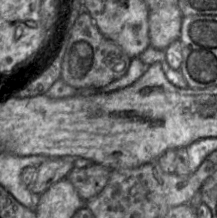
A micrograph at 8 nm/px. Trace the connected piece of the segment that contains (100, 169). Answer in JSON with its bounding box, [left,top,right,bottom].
[66,164,111,200]

